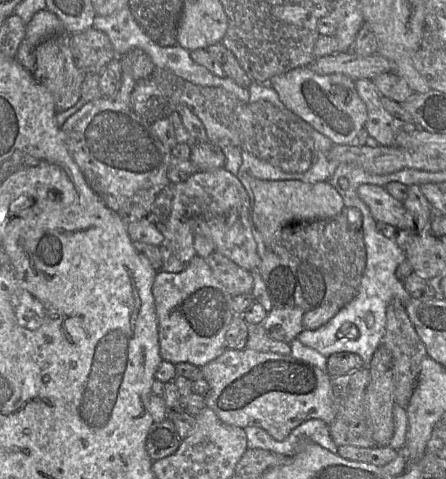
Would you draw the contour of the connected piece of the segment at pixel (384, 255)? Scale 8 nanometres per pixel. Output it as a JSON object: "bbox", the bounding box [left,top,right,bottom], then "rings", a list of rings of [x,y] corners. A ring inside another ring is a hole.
{"bbox":[296,163,412,367],"rings":[[[342,163],[337,167],[329,181],[341,196],[344,207],[355,208],[361,213],[366,248],[366,265],[358,295],[325,325],[316,330],[303,330],[296,337],[303,345],[313,348],[327,358],[339,352],[356,353],[363,359],[364,365],[367,367],[374,352],[382,344],[386,332],[386,309],[388,304],[393,299],[398,299],[405,305],[412,298],[403,283],[396,277],[396,269],[407,259],[404,249],[396,241],[387,238],[377,230],[376,220],[357,192],[362,184],[374,184],[384,187],[387,183],[394,181],[394,175],[399,173],[401,173],[401,170],[391,174],[376,175],[357,165]],[[341,178],[348,180],[348,189],[340,187],[339,181]]]}

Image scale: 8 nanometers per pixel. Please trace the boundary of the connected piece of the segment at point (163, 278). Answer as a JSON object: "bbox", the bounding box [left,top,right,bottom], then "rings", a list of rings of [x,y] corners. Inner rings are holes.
{"bbox":[152,256,235,368],"rings":[[[194,256],[188,266],[179,273],[159,271],[152,286],[158,318],[158,340],[162,360],[178,363],[190,363],[202,368],[220,356],[227,348],[225,334],[235,313],[232,309],[233,297],[223,285],[215,278],[211,268],[201,256]]]}

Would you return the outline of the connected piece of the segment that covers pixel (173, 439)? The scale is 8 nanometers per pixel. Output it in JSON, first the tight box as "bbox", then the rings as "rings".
{"bbox":[146,418,181,461],"rings":[[[166,418],[151,425],[146,438],[146,450],[152,461],[157,461],[175,453],[181,441],[173,422]]]}

